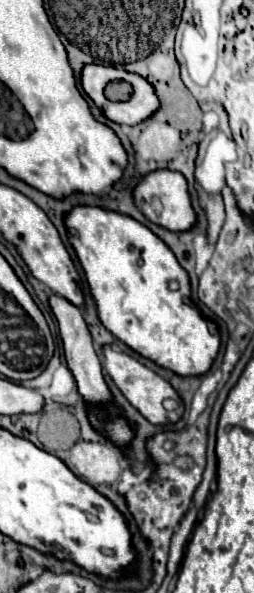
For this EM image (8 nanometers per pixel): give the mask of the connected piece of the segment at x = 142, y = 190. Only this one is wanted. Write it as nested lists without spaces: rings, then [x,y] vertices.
[[[158,169],[158,171],[146,173],[140,179],[140,183],[134,187],[132,197],[134,197],[134,201],[138,201],[140,197],[144,199],[144,205],[140,205],[140,211],[144,213],[146,219],[150,219],[152,223],[162,225],[170,231],[188,231],[188,227],[192,227],[196,221],[194,209],[190,203],[190,195],[188,195],[188,183],[186,183],[184,175],[180,175],[178,171]]]

